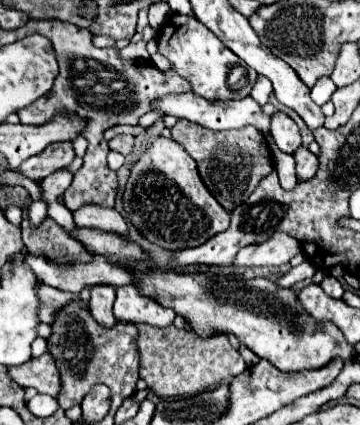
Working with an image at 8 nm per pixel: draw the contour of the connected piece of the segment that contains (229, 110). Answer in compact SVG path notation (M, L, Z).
M188 92L188 94L178 94L172 98L160 98L160 102L156 102L154 110L162 110L164 114L196 122L210 130L234 130L234 128L242 128L242 126L254 126L264 136L270 132L270 116L266 116L262 112L260 104L254 102L252 98L244 98L244 100L236 100L236 102L208 102L208 100Z

